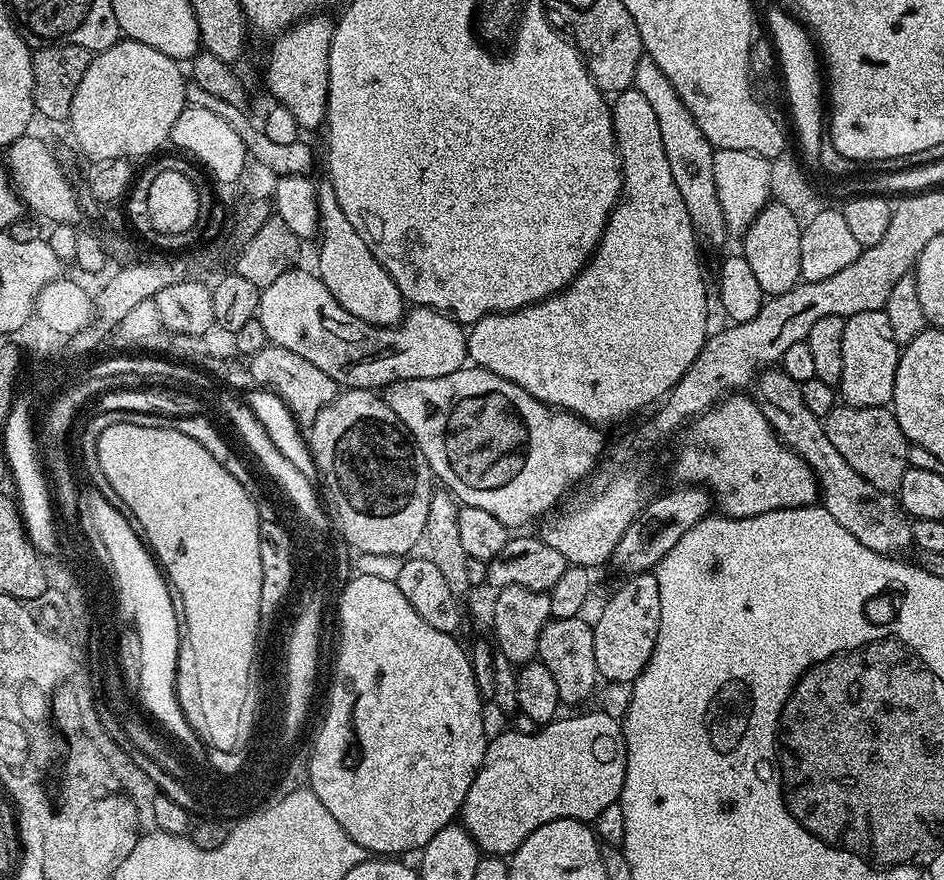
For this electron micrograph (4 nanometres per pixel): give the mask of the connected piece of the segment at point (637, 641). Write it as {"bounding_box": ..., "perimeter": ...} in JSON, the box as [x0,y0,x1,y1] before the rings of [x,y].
{"bounding_box":[592,572,662,685],"perimeter":[[[637,572],[608,601],[600,617],[592,624],[594,634],[594,662],[597,673],[612,684],[631,685],[654,654],[654,646],[660,629],[662,602],[658,594],[658,578],[652,572]]]}

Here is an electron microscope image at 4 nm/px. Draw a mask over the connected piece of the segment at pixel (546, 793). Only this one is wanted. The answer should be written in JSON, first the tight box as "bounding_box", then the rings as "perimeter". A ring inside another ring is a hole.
{"bounding_box":[458,712,626,858],"perimeter":[[[584,712],[581,716],[568,716],[565,720],[557,718],[540,726],[534,734],[520,734],[513,730],[507,730],[507,732],[498,733],[497,736],[493,735],[488,741],[488,749],[484,755],[482,766],[478,770],[470,790],[466,790],[464,805],[460,807],[458,816],[462,821],[462,827],[474,838],[474,842],[480,847],[481,853],[508,858],[511,857],[513,852],[518,850],[518,846],[522,846],[522,842],[526,842],[526,838],[530,838],[530,834],[534,834],[534,830],[538,830],[538,826],[542,826],[546,822],[554,822],[555,820],[595,821],[596,816],[602,814],[602,810],[606,810],[606,806],[619,801],[622,794],[622,786],[625,782],[626,742],[624,741],[623,723],[617,717],[615,720],[608,712]]]}

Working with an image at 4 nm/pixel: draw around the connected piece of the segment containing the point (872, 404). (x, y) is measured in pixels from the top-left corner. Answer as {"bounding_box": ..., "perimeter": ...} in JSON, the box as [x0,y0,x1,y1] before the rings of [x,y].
{"bounding_box":[838,310,902,408],"perimeter":[[[866,310],[866,314],[854,314],[844,321],[842,334],[842,378],[838,385],[839,395],[845,405],[853,408],[882,408],[892,403],[894,374],[900,361],[902,348],[890,330],[890,318],[882,310]]]}

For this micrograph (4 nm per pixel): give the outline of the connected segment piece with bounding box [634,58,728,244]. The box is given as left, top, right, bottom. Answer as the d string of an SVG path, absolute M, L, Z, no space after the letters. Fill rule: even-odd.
M647 58L641 60L634 87L646 94L646 102L650 102L650 107L658 118L658 131L662 133L662 150L666 150L674 186L678 186L678 194L682 194L682 202L686 202L692 229L703 243L704 240L708 244L722 243L728 228L714 180L715 151L712 143L705 138L702 130L698 130L698 122L694 122L690 110L686 110L682 98L678 96L666 74L658 70L654 61Z

